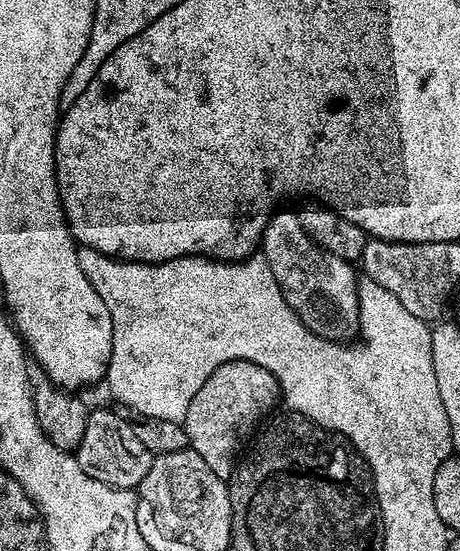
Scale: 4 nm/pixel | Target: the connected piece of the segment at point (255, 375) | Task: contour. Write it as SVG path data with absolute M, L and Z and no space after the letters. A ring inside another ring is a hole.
M254 361L218 365L218 369L206 377L202 389L194 393L190 409L186 409L183 425L190 450L198 453L219 479L231 480L232 470L235 472L238 467L236 446L240 438L259 421L260 415L266 414L268 408L279 404L281 399L280 386L270 369L262 369L262 365Z

